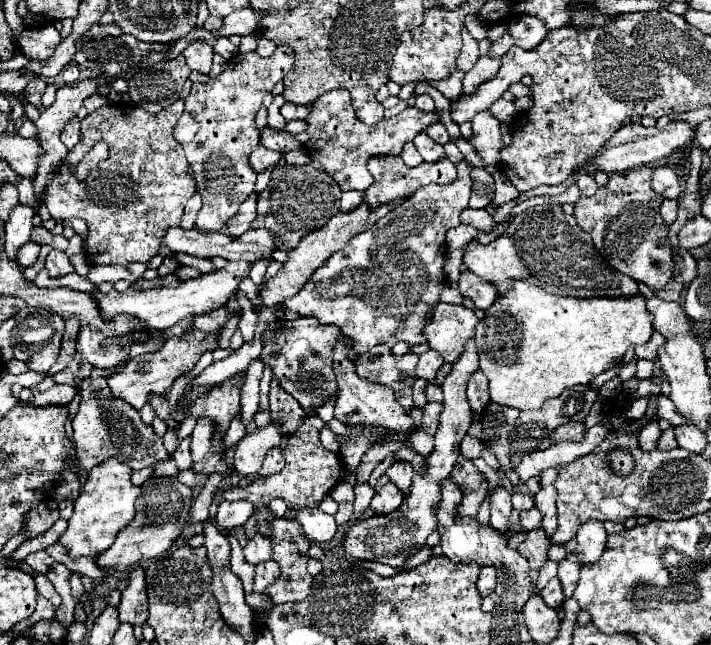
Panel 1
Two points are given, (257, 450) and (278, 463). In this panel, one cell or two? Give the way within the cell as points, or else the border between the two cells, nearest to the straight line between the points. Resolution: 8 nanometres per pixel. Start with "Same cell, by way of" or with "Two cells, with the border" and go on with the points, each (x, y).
Two cells, with the border (257, 478), (257, 475), (261, 471), (263, 462), (265, 461), (265, 458), (267, 457), (269, 450), (272, 450), (276, 447), (281, 448)

